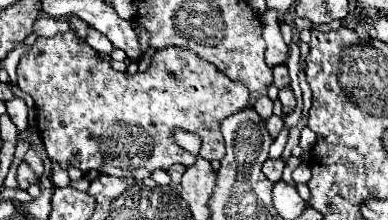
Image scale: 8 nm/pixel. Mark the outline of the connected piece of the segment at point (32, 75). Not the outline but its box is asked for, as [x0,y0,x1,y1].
[17,30,249,178]

